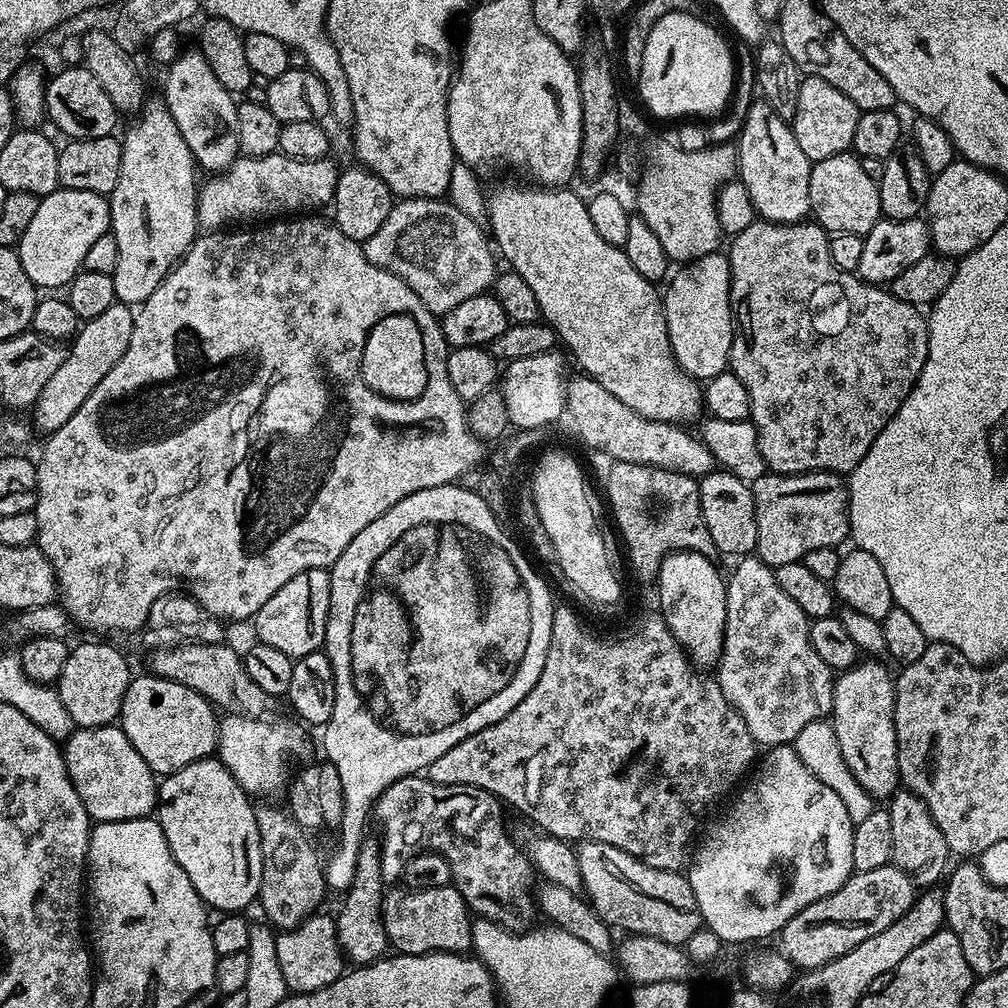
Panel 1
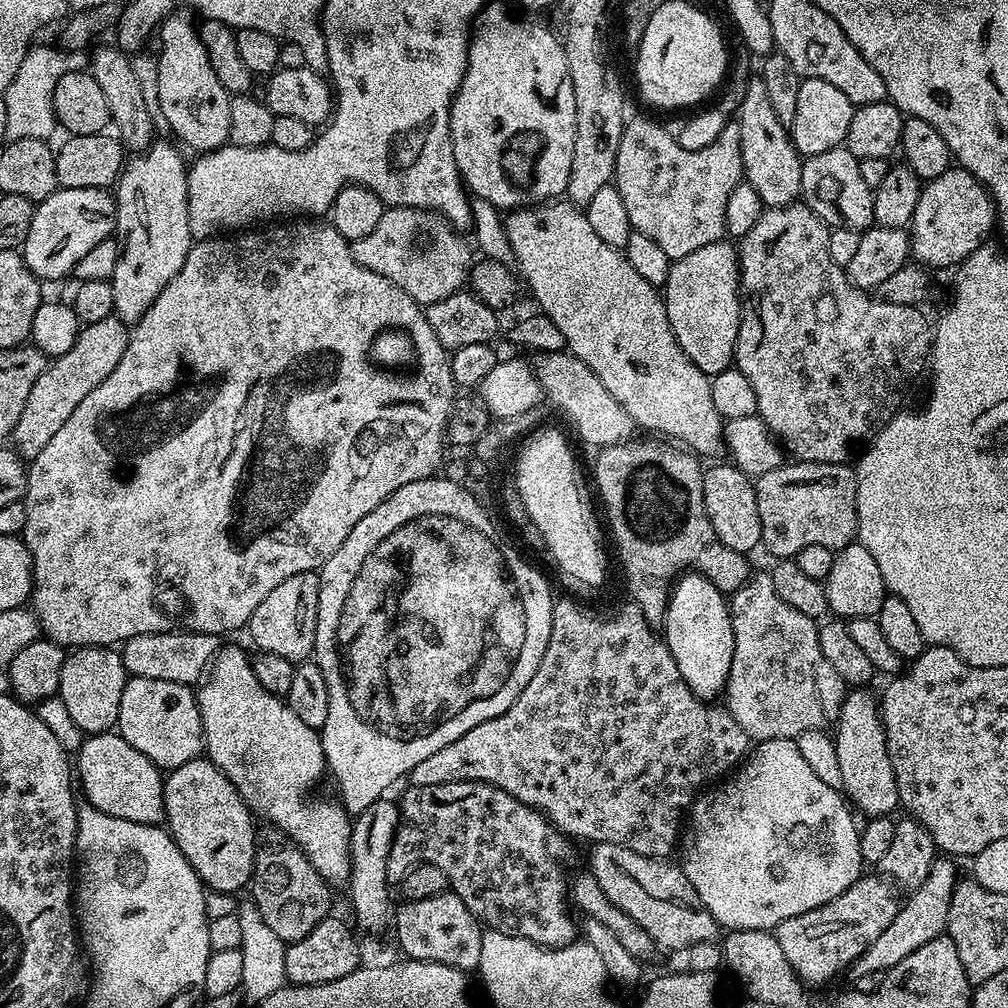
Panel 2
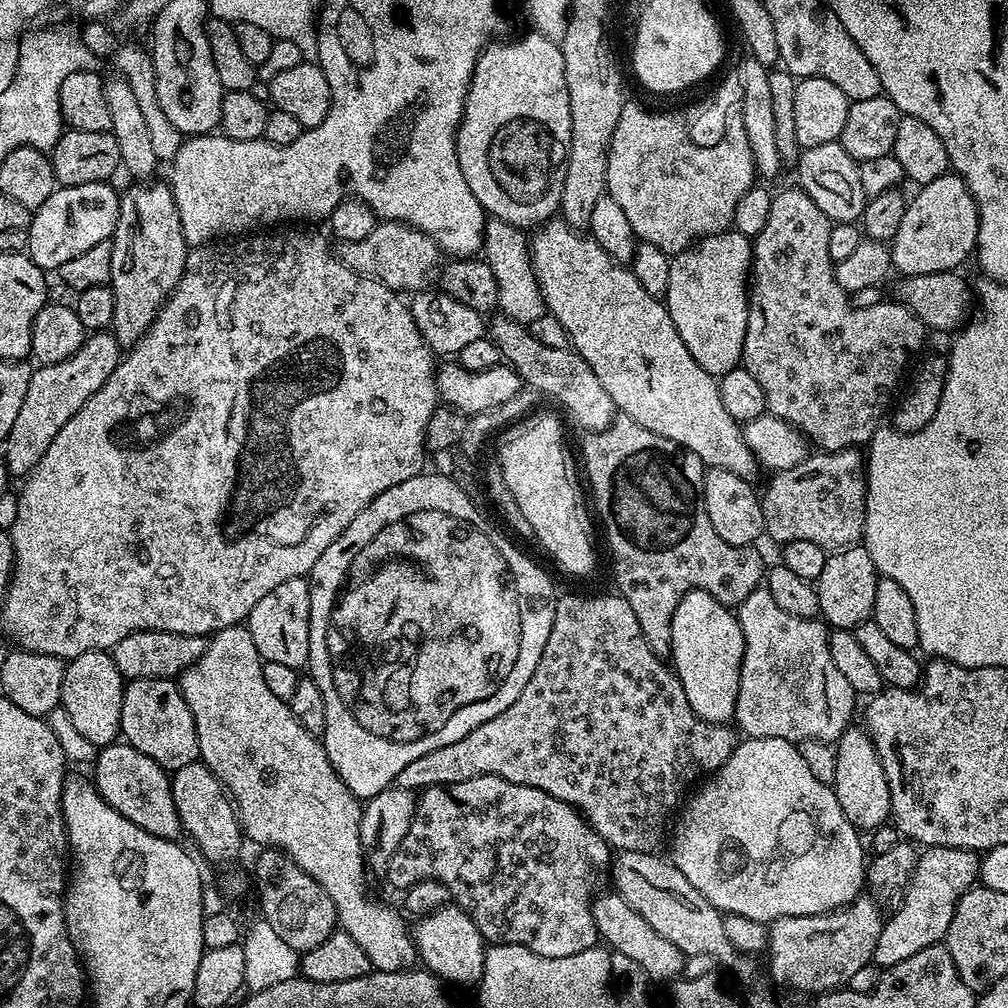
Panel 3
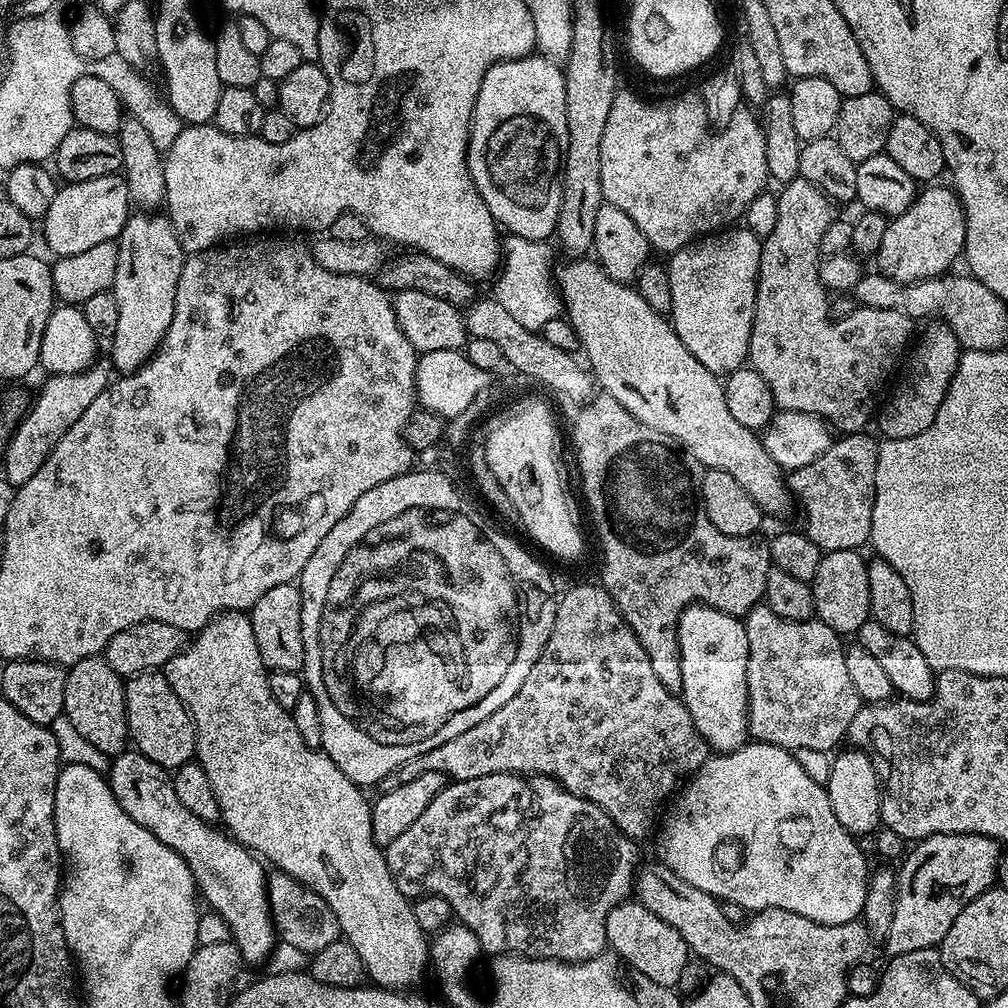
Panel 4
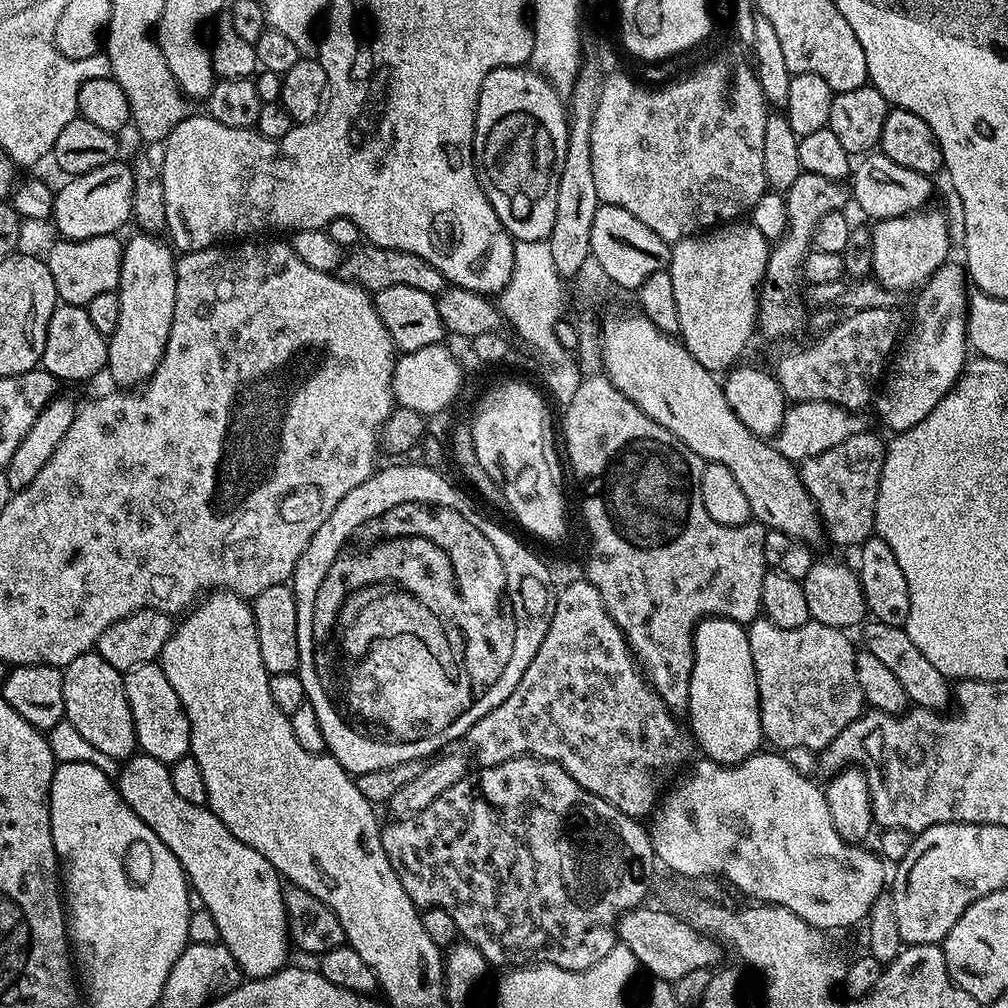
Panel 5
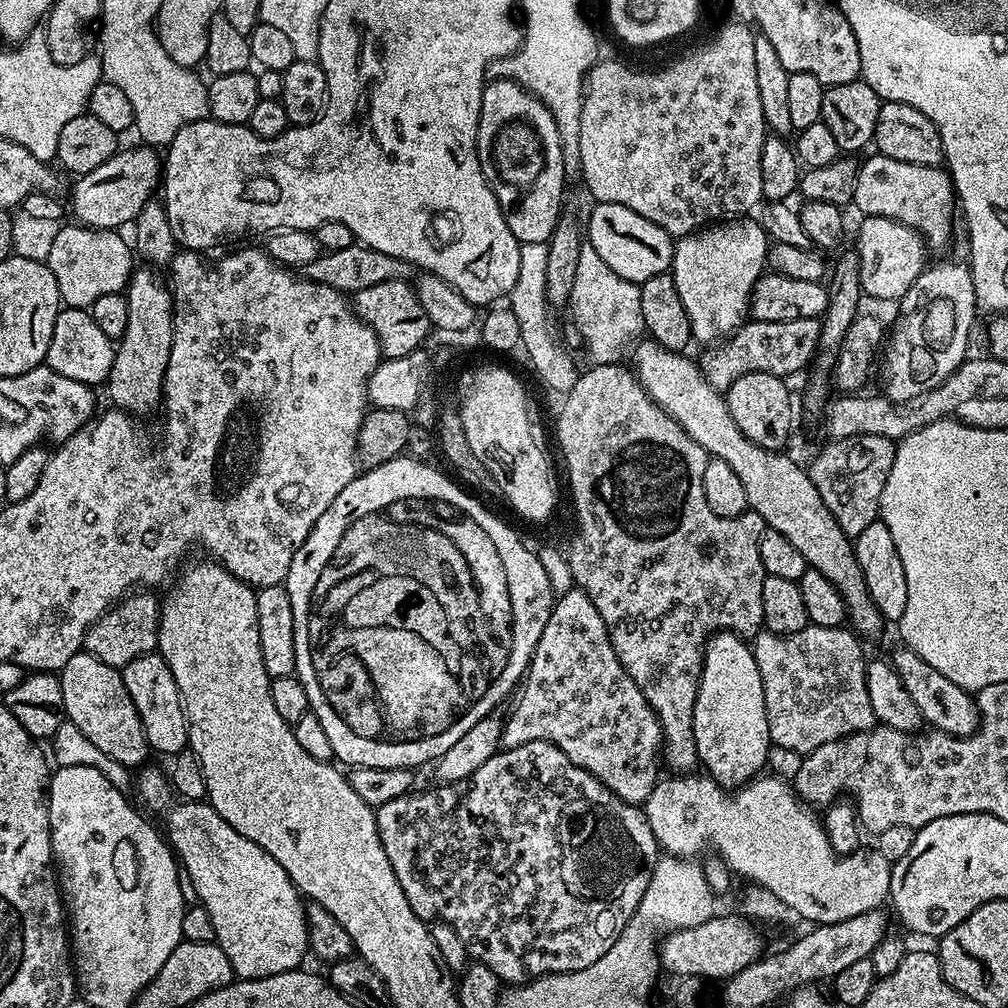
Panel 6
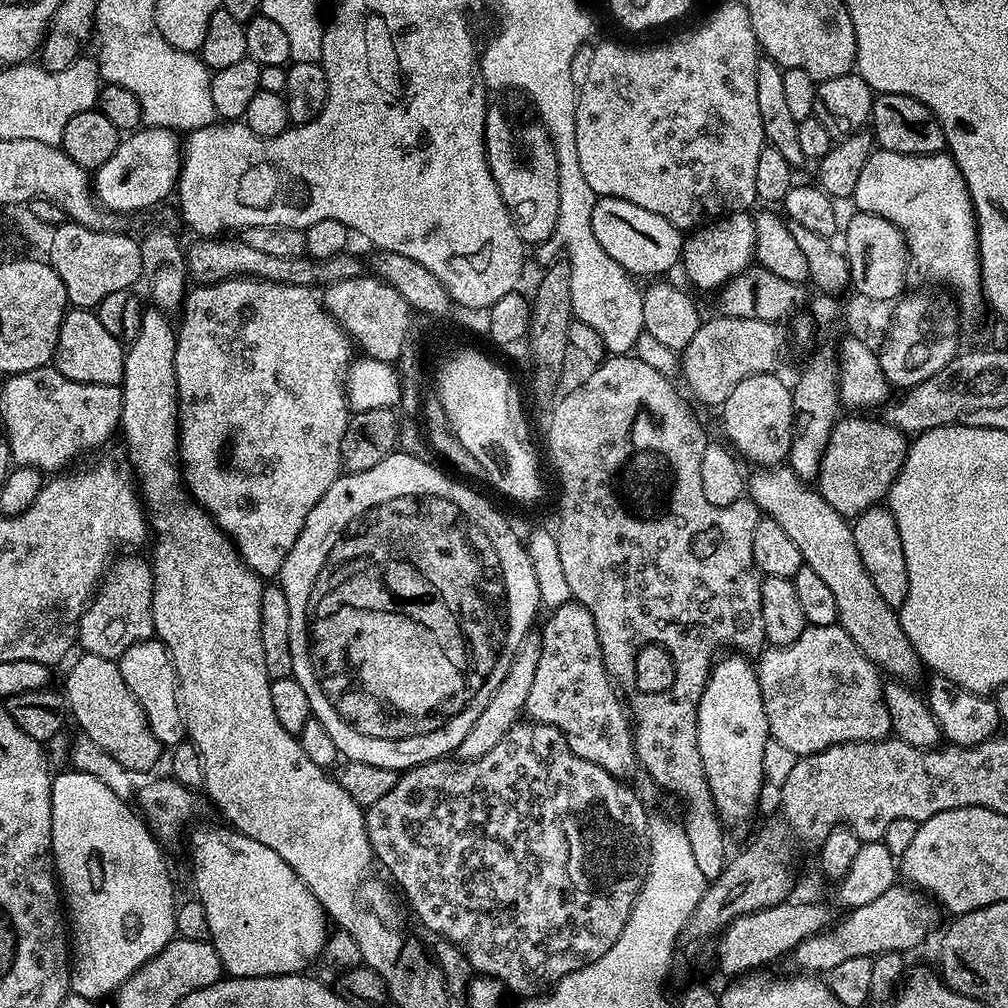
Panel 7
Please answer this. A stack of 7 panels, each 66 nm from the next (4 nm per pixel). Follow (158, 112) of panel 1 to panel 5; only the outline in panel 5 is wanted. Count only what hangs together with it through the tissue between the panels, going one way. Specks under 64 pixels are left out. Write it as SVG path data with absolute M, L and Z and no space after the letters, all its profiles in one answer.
M135 234L127 238L121 254L121 276L118 291L120 293L120 305L118 306L118 330L107 337L108 362L107 375L112 375L112 380L117 389L132 390L152 379L152 375L158 370L158 362L164 357L164 347L170 338L170 326L174 314L174 298L176 297L176 262L177 257L167 248L159 235Z

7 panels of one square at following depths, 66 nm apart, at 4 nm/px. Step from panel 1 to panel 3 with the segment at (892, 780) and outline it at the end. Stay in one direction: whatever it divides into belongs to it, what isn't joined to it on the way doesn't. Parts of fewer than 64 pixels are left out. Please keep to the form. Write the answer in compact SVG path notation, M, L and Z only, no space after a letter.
M849 726L835 741L836 769L832 788L836 791L838 806L842 806L842 814L858 830L881 828L889 823L892 815L890 802L890 786L886 782L886 770L882 770L881 749L874 746L867 731L860 726Z

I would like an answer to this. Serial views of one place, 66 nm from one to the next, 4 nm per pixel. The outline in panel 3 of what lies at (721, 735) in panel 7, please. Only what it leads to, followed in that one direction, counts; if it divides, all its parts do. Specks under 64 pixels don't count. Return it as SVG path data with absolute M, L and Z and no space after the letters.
M697 588L689 590L680 599L672 615L670 664L686 690L686 702L690 702L694 714L705 720L707 724L728 724L735 717L743 657L742 626L736 620L735 611L729 605L718 602L718 598L706 594L706 590Z

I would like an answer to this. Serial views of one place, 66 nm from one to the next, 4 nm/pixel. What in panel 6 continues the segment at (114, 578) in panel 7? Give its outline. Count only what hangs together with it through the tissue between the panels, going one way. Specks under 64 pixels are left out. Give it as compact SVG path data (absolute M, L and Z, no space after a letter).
M133 591L119 604L103 612L85 634L83 651L106 662L106 666L121 670L130 662L134 662L134 658L155 653L160 629L160 605L157 597L152 597L148 592L151 591Z

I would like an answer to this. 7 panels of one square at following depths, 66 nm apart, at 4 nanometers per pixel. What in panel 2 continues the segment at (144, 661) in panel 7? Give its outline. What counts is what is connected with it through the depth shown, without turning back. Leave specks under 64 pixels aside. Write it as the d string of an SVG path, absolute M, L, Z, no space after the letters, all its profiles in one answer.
M131 677L122 690L122 706L118 706L118 718L116 719L118 735L138 754L146 754L150 762L154 762L161 770L171 770L182 766L186 762L197 759L204 752L204 727L198 710L196 692L187 684L178 682L162 682L158 678Z

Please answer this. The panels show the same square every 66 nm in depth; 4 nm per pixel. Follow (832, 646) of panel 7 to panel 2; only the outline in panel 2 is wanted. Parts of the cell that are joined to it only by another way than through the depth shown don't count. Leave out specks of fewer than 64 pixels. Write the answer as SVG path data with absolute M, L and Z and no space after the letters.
M767 571L749 575L745 584L731 593L730 611L734 656L726 685L726 707L749 741L790 740L804 732L831 729L840 716L846 685L818 646L817 621L798 614L794 606L786 606Z

